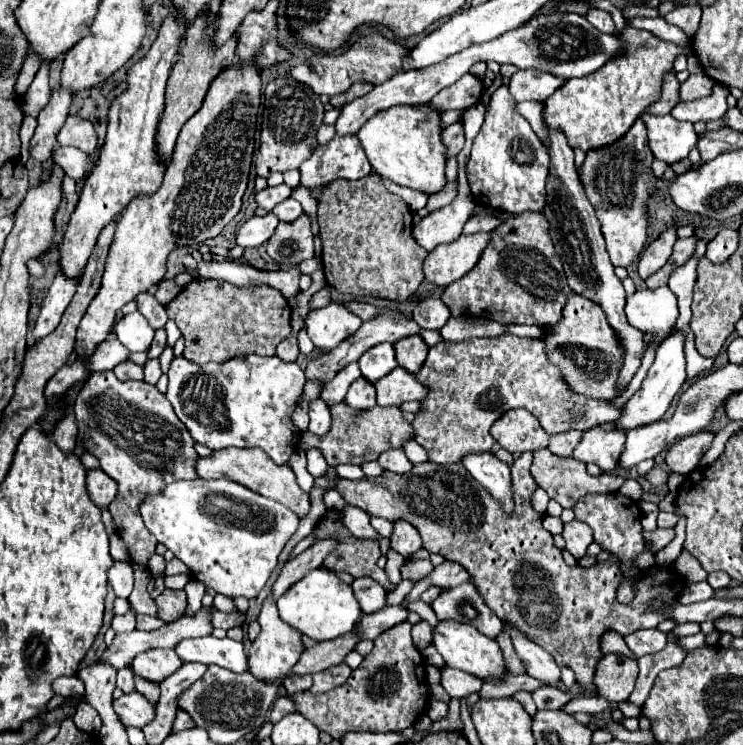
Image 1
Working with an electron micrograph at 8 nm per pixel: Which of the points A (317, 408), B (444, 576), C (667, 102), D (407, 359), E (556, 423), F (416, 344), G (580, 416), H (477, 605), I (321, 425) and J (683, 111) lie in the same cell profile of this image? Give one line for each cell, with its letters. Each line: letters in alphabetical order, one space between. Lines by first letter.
A I
B
C
D F
E G
H
J

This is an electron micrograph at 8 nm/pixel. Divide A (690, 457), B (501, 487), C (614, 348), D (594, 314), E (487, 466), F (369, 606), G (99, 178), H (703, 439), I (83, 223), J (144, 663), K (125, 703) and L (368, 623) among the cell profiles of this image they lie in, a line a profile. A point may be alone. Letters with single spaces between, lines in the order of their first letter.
A H
B E
C D
F
G I
J
K
L

